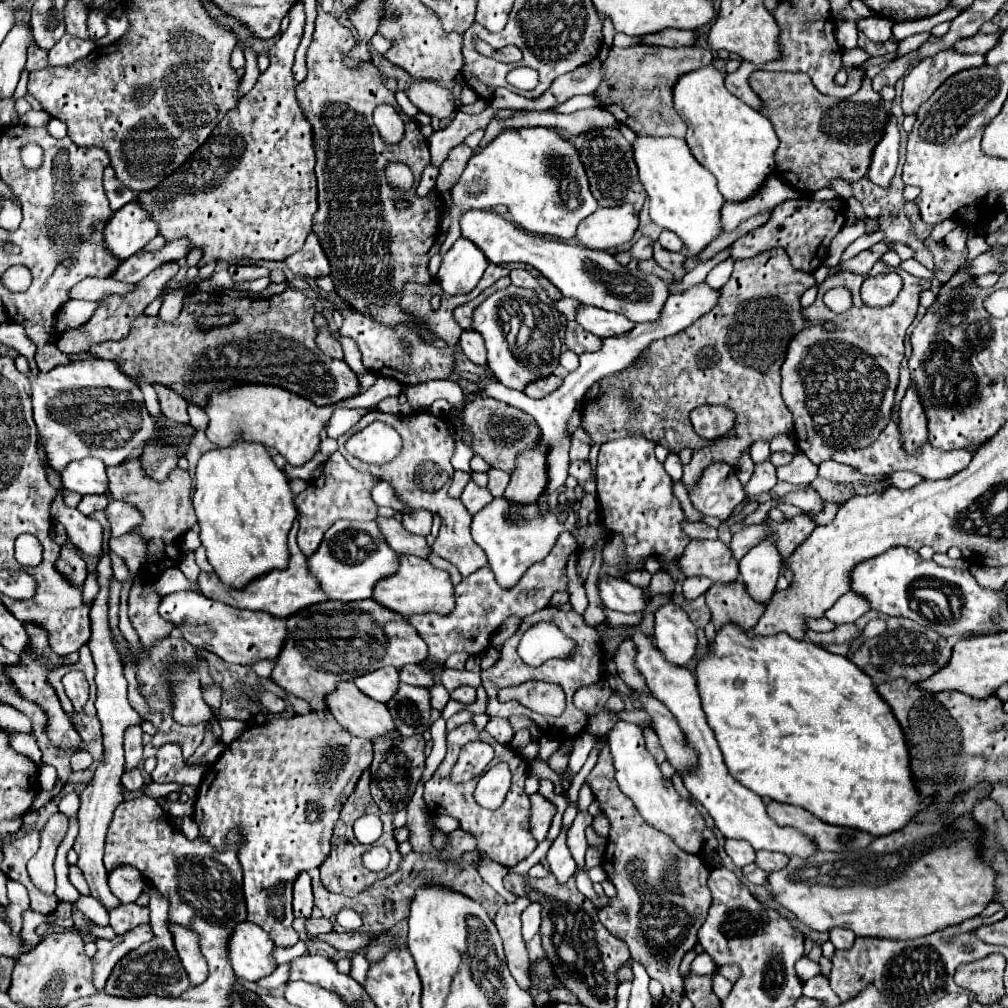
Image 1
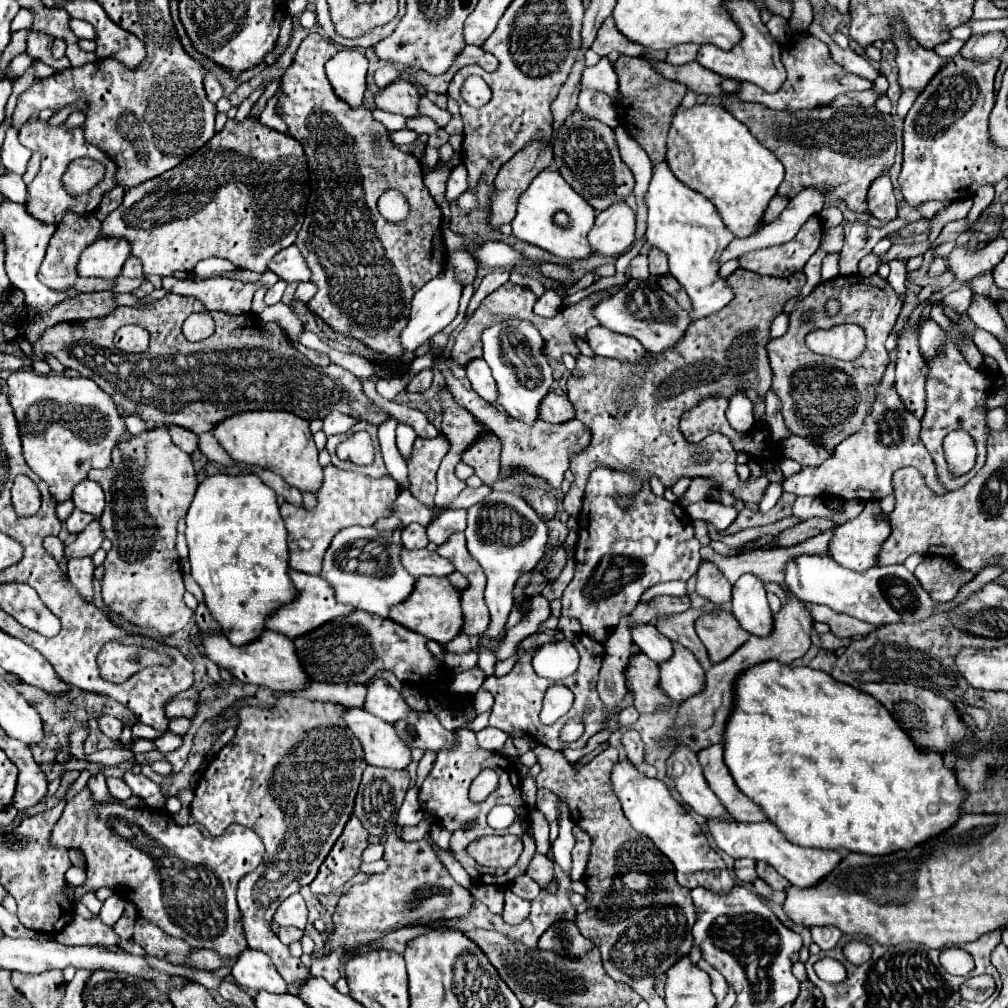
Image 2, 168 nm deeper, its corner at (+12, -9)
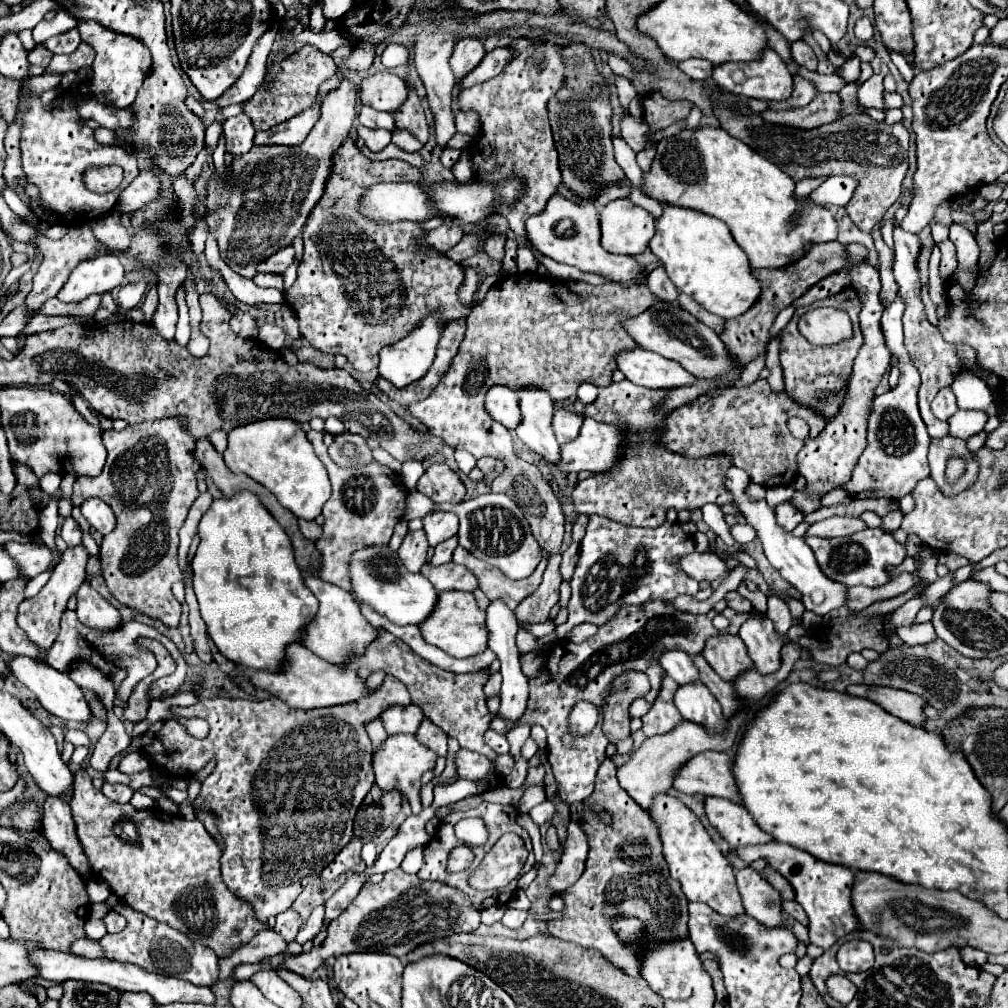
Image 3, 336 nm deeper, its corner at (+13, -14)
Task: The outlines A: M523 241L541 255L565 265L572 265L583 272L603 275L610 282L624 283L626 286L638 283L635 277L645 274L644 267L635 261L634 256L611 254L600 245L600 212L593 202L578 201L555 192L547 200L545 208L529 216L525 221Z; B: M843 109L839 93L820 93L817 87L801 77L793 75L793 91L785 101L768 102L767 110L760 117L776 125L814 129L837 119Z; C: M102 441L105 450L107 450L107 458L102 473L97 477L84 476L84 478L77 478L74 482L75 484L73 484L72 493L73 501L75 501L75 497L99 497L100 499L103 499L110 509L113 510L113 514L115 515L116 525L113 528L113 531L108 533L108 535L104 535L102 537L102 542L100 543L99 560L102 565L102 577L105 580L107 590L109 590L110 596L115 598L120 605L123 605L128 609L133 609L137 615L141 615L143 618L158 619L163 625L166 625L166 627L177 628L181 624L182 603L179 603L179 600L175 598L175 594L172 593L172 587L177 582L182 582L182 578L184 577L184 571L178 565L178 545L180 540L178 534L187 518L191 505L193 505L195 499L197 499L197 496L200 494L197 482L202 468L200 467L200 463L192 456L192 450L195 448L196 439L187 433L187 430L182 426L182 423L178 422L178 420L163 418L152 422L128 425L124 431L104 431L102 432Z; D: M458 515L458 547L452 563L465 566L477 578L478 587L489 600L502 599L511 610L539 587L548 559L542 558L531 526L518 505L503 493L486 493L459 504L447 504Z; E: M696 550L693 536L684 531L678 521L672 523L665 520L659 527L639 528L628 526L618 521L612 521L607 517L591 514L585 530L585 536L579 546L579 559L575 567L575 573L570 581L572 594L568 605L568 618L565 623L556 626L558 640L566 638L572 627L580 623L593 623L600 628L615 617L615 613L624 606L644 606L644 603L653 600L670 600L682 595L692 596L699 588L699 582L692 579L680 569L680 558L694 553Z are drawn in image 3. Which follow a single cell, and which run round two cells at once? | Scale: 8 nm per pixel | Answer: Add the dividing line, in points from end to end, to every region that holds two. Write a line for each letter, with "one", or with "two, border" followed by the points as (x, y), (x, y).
A: one
B: two, border (819, 92), (807, 105), (790, 109), (767, 110)
C: one
D: two, border (458, 546), (462, 546), (512, 579), (530, 575), (542, 558)
E: one

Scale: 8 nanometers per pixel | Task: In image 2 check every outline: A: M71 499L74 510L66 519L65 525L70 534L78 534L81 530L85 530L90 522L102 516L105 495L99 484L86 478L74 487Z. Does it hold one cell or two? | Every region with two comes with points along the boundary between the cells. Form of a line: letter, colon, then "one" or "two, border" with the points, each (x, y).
A: two, border (74, 507), (78, 507), (95, 518)

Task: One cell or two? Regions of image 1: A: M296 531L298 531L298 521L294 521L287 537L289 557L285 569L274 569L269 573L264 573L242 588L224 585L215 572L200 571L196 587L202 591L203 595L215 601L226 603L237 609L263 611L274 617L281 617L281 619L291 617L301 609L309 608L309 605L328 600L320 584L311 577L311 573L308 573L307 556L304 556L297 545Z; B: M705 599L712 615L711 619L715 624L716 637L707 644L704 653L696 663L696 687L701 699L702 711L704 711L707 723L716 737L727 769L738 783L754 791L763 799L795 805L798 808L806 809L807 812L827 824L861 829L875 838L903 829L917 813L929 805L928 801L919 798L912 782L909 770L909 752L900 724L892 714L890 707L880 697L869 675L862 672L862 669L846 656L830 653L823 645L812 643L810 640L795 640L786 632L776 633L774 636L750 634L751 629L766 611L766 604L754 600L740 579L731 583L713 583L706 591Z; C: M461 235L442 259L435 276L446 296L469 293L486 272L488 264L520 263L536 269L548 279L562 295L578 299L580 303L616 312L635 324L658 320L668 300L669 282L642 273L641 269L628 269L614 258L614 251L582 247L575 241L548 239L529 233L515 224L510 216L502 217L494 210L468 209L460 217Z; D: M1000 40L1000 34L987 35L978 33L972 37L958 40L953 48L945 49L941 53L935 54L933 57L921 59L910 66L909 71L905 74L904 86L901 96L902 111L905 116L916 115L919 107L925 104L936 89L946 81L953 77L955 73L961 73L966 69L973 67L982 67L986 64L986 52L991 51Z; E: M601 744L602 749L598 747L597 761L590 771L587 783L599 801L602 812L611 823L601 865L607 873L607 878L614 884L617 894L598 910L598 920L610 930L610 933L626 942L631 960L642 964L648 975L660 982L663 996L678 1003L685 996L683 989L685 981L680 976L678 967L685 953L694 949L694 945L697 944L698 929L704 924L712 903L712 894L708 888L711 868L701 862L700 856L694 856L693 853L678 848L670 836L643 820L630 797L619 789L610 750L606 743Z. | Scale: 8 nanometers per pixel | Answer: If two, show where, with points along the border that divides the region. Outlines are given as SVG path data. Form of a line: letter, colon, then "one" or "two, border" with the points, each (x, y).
A: one
B: two, border (716, 630), (723, 624), (735, 622), (744, 631), (749, 633)
C: two, border (461, 236), (465, 236), (472, 241), (485, 254), (485, 258), (489, 263)
D: two, border (953, 49), (961, 53), (975, 53), (977, 51), (985, 53)
E: one

